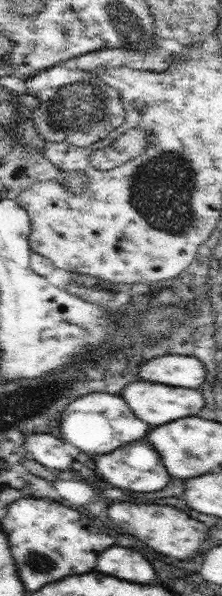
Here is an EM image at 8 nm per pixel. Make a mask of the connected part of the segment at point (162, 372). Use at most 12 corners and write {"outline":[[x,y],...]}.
{"outline":[[184,353],[151,358],[138,380],[200,388],[206,368]]}

